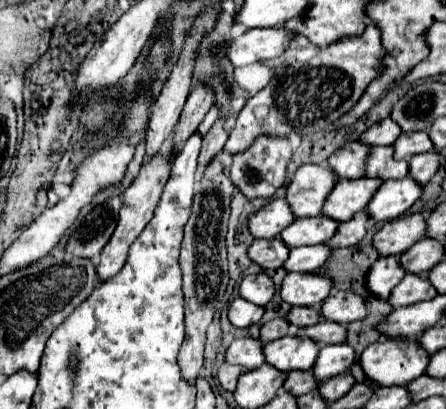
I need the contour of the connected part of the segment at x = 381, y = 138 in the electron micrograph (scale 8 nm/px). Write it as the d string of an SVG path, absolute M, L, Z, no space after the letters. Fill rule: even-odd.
M384 119L384 121L378 121L378 123L370 125L358 137L358 141L364 143L364 145L370 145L370 147L374 147L374 145L392 145L398 139L400 133L402 133L402 129L396 127L396 123L392 119Z

